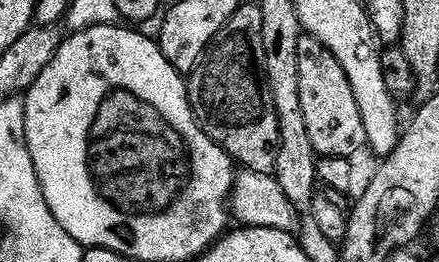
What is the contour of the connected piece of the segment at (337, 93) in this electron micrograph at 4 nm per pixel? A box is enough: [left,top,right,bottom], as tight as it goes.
[299,36,366,159]

